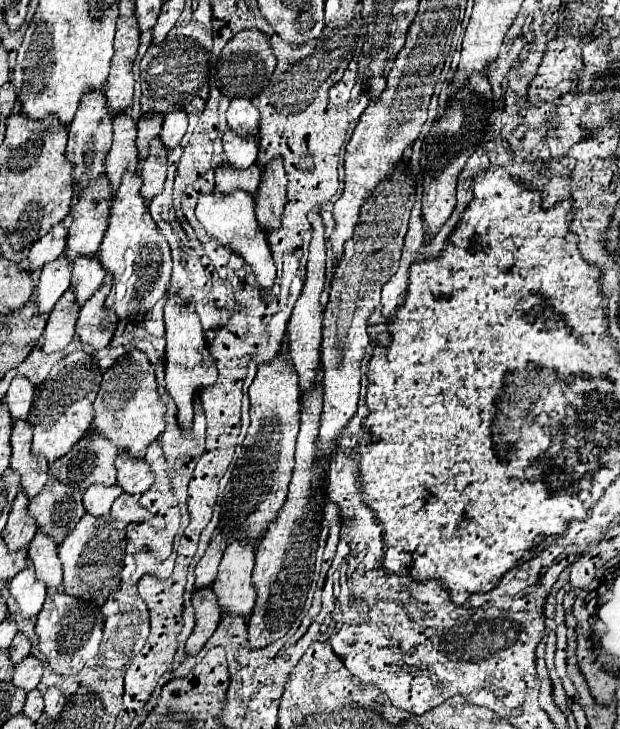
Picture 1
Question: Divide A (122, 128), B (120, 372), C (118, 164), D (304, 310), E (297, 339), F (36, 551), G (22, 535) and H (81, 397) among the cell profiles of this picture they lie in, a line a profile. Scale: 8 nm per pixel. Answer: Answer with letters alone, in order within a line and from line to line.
A C
B
D E
F
G
H

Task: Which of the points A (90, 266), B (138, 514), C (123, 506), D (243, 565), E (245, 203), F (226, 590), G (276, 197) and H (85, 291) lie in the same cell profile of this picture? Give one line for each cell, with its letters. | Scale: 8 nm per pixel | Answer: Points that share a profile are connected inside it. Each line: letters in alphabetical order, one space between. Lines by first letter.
A H
B C
D F
E
G

